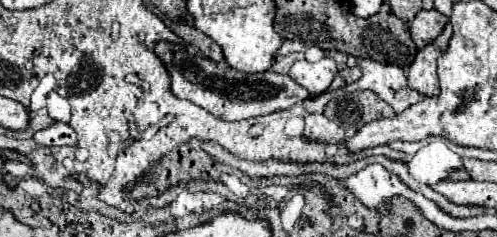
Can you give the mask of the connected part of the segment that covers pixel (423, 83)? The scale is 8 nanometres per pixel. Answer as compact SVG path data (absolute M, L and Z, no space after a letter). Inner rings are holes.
M446 23L444 31L414 57L408 71L408 87L422 95L438 95L438 75L436 75L436 59L446 51L448 41L452 37L452 25Z

